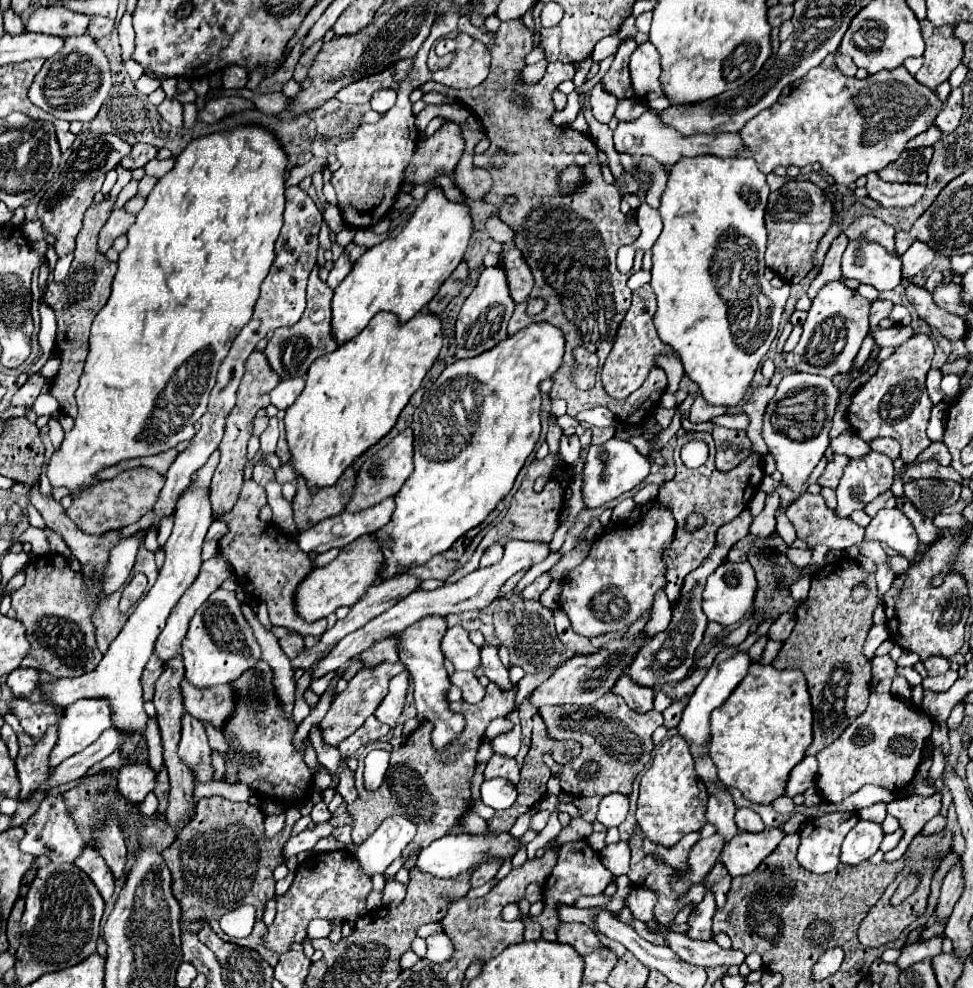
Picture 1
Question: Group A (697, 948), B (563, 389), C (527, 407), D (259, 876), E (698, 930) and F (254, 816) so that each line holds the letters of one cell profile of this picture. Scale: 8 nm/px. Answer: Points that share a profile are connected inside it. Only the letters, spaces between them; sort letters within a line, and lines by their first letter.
A
B
C
D F
E

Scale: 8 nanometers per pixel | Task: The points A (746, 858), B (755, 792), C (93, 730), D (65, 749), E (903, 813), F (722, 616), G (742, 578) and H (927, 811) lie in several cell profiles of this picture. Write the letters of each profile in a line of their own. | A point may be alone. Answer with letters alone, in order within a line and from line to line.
A
B
C D
E H
F G

